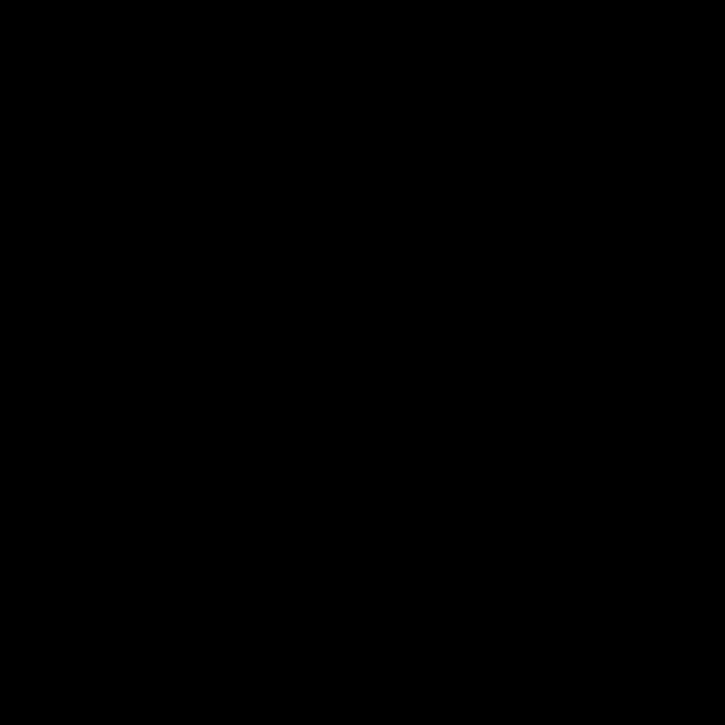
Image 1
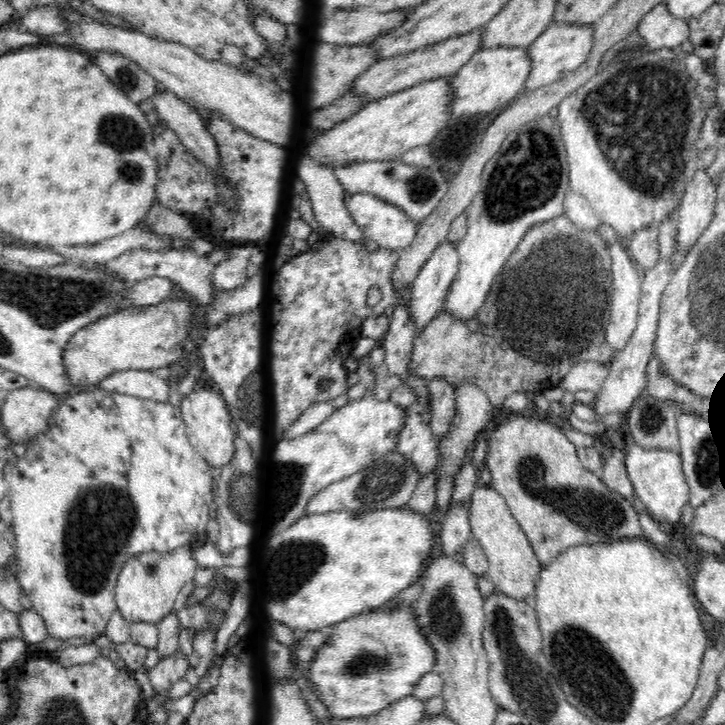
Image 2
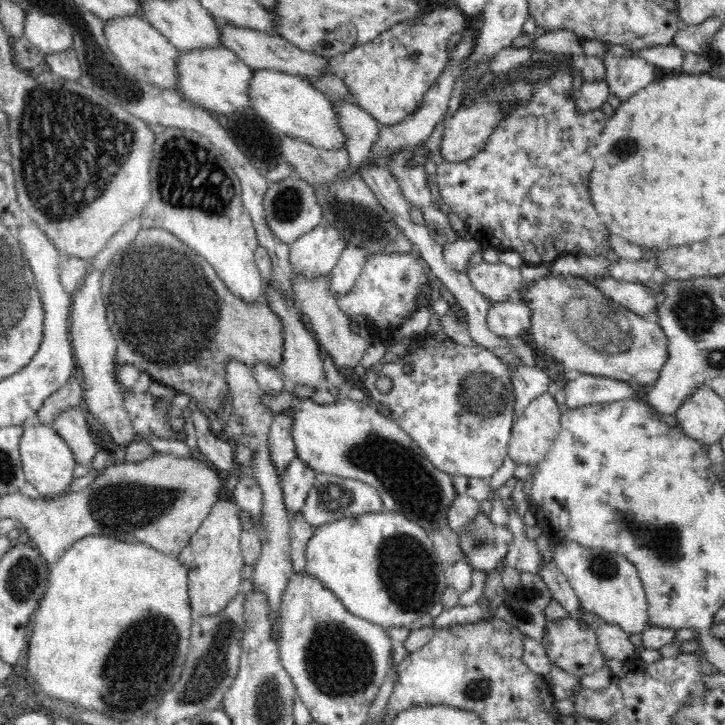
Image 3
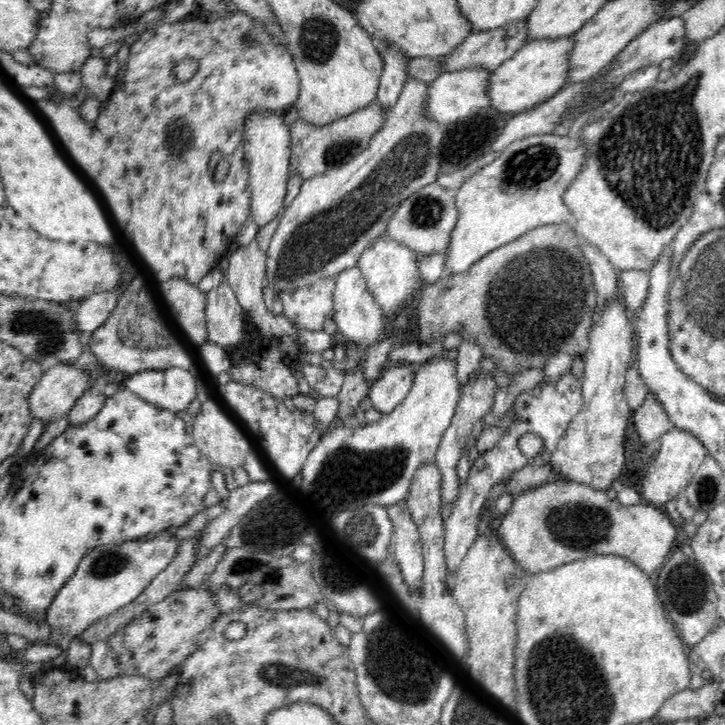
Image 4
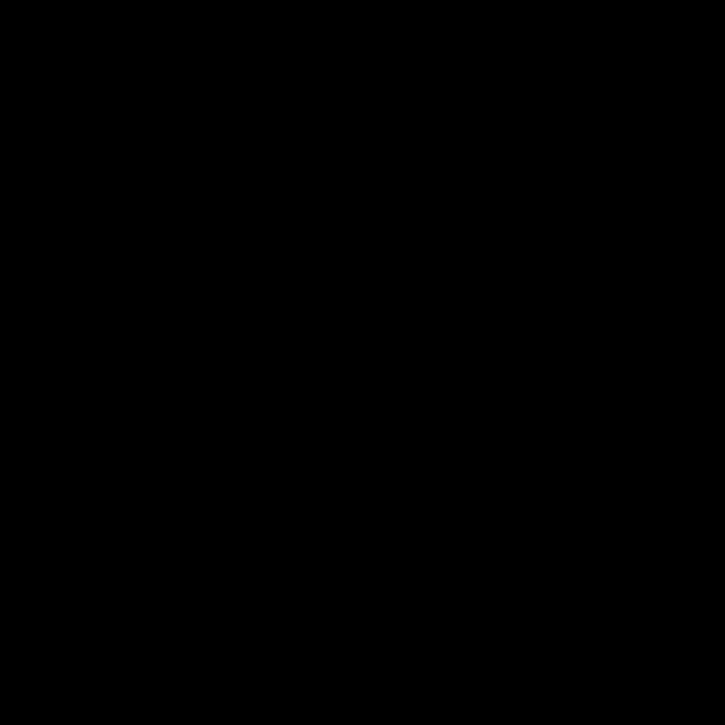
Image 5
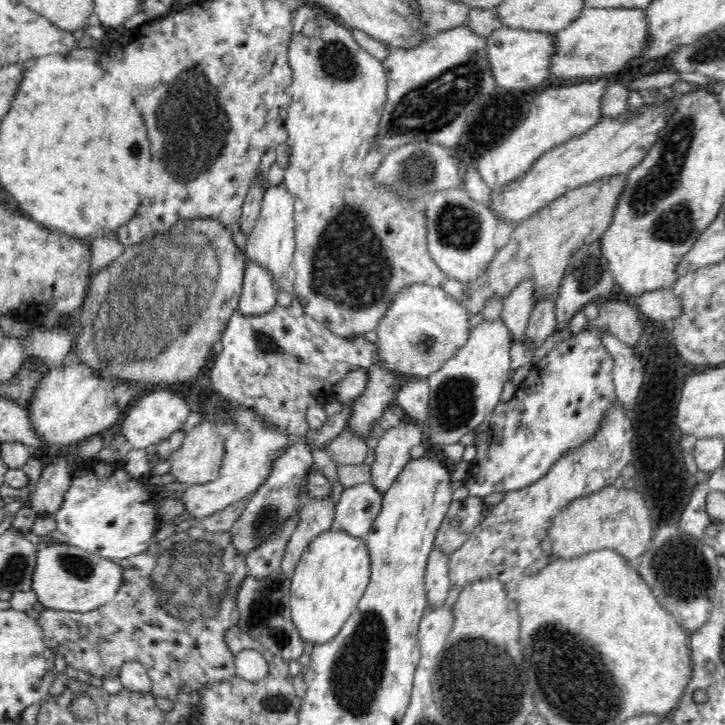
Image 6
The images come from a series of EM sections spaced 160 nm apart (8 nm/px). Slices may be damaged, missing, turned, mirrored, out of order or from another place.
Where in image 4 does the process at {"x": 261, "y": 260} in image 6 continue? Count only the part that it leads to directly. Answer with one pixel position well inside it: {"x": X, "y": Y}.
{"x": 269, "y": 150}

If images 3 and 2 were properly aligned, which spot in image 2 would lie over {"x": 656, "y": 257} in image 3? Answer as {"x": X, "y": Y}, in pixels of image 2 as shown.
{"x": 77, "y": 259}

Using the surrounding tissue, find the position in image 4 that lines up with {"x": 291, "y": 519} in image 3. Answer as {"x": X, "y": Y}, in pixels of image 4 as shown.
{"x": 413, "y": 545}

